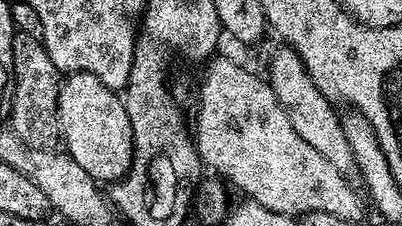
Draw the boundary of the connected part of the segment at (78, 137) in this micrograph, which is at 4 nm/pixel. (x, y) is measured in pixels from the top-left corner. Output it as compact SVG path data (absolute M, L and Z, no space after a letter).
M69 74L62 79L55 109L61 142L67 153L99 184L114 184L127 175L133 160L133 128L116 91L92 74Z

